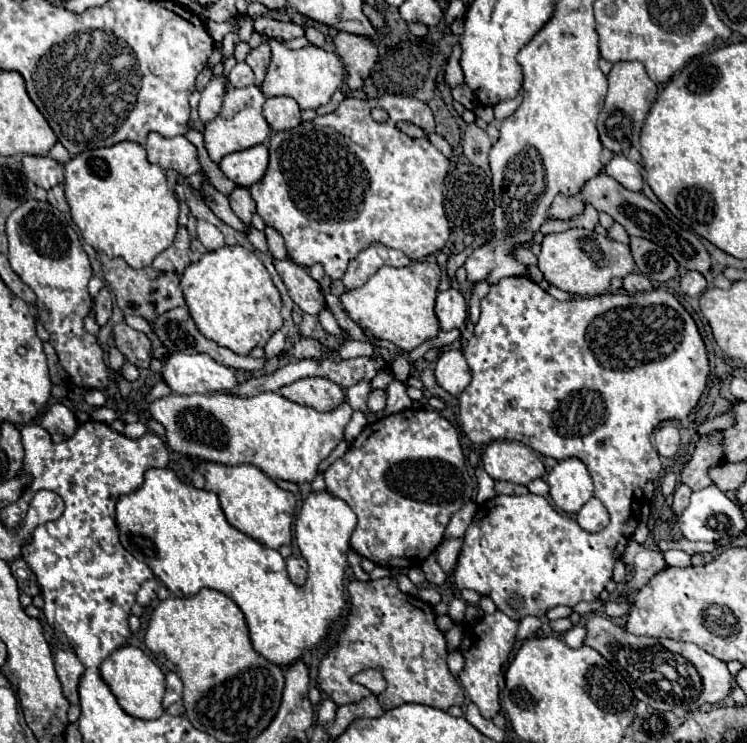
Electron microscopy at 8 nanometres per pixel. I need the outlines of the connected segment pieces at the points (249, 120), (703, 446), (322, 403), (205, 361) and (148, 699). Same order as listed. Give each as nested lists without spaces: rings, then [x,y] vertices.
[[[246,86],[246,88],[232,88],[228,90],[222,110],[220,114],[208,122],[202,130],[204,134],[204,146],[208,150],[208,156],[212,162],[220,162],[226,154],[230,152],[238,152],[238,150],[246,150],[252,148],[256,144],[262,144],[268,140],[270,136],[270,126],[262,116],[262,106],[264,106],[264,94],[258,86]]]
[[[720,432],[700,436],[690,462],[680,472],[680,482],[688,484],[692,490],[702,490],[712,484],[708,470],[724,462],[724,438]]]
[[[320,376],[302,378],[288,386],[282,386],[280,394],[296,404],[312,406],[318,412],[332,412],[346,400],[346,394],[338,384]]]
[[[170,354],[164,360],[162,374],[176,394],[214,394],[232,390],[238,384],[234,372],[208,354]]]
[[[136,646],[118,648],[112,656],[108,656],[102,662],[100,672],[106,684],[112,688],[124,712],[128,712],[130,716],[142,718],[142,720],[152,720],[152,718],[162,716],[164,712],[162,698],[166,692],[166,678],[164,678],[164,672],[158,668],[158,664],[152,658],[148,658],[140,648]]]

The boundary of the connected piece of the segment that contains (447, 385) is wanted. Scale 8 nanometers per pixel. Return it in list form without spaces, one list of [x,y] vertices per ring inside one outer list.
[[[450,348],[438,356],[434,374],[436,374],[436,382],[452,396],[458,396],[472,378],[462,350],[456,348]]]

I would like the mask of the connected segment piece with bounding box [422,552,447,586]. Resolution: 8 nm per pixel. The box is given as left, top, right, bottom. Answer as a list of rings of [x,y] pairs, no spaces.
[[[435,552],[432,553],[430,558],[426,559],[426,562],[422,564],[422,570],[424,570],[424,574],[426,579],[437,586],[443,585],[446,583],[447,574],[442,570],[439,566],[438,562],[436,561],[436,554]]]

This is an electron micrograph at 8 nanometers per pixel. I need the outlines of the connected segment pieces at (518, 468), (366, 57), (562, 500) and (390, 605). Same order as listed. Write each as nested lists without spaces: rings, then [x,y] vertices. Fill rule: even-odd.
[[[492,442],[482,454],[482,464],[494,480],[506,480],[514,484],[528,484],[546,474],[544,464],[534,450],[520,442]]]
[[[338,32],[334,38],[336,52],[342,58],[348,78],[346,84],[356,90],[362,88],[364,78],[372,72],[372,66],[376,64],[378,58],[378,46],[372,38],[368,36],[358,36],[358,34],[348,34],[348,32]]]
[[[578,458],[560,460],[547,474],[546,482],[554,504],[566,514],[580,512],[592,498],[592,478]]]
[[[394,578],[374,582],[352,580],[348,584],[348,594],[350,612],[344,620],[344,628],[338,632],[336,644],[318,666],[318,688],[324,690],[330,700],[342,706],[370,696],[370,690],[354,682],[354,676],[360,670],[374,668],[386,680],[386,690],[378,694],[384,710],[408,702],[428,704],[440,710],[462,706],[464,690],[446,666],[446,640],[436,626],[436,616],[430,604],[400,592]]]

